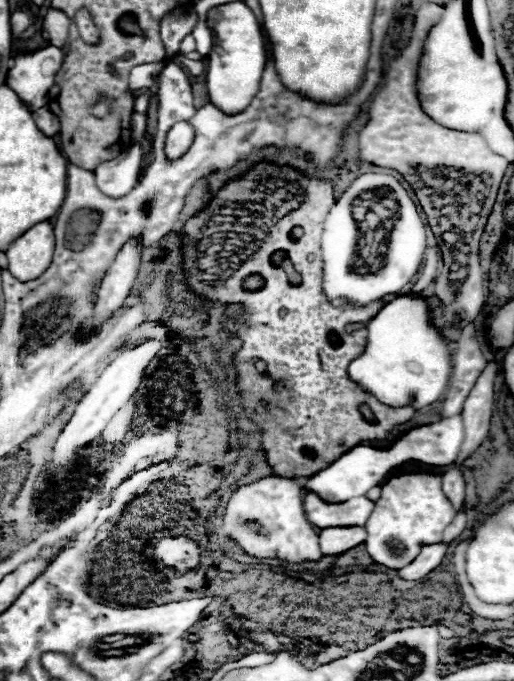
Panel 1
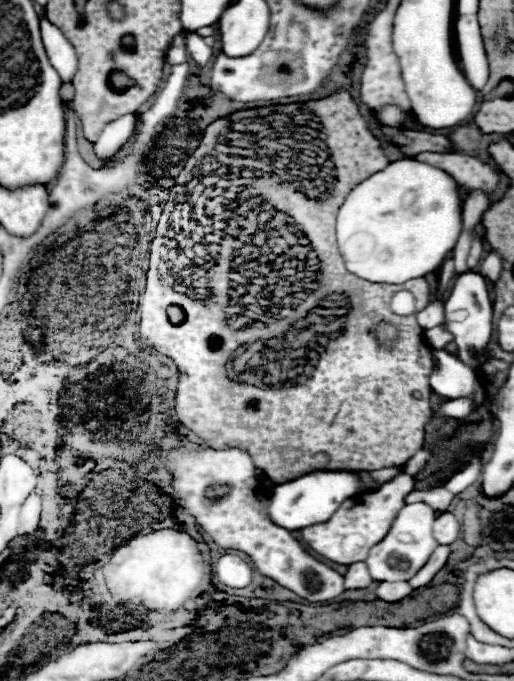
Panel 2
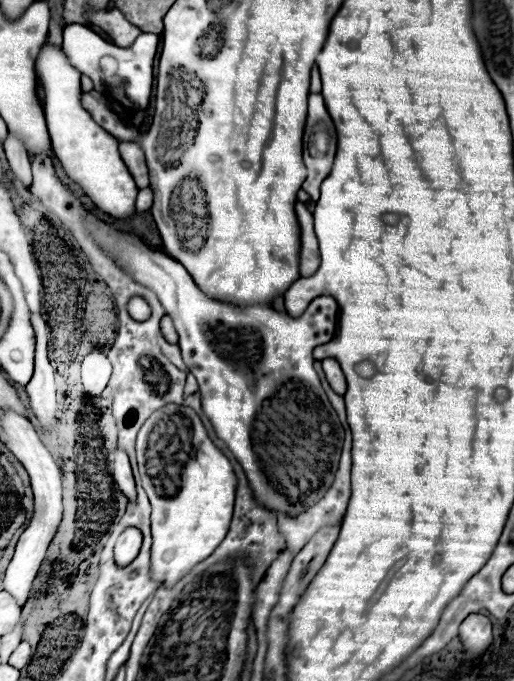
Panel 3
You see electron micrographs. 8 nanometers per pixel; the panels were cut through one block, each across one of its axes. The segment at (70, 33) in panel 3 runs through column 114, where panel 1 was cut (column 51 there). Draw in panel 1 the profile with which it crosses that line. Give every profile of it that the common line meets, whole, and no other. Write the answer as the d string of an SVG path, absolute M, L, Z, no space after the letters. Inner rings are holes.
M54 46L46 50L16 56L16 66L8 72L6 84L18 94L24 104L42 108L46 104L48 90L54 84L54 76L62 66L62 52Z

